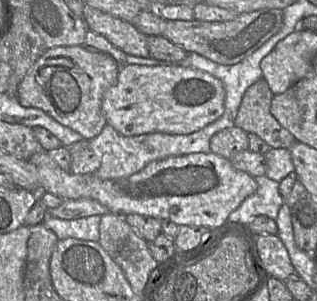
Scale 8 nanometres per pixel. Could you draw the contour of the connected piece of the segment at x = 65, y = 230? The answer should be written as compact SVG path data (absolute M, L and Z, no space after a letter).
M50 210L45 214L42 224L52 230L59 240L75 238L86 241L99 242L101 216L92 215L89 217L65 220L50 215Z

